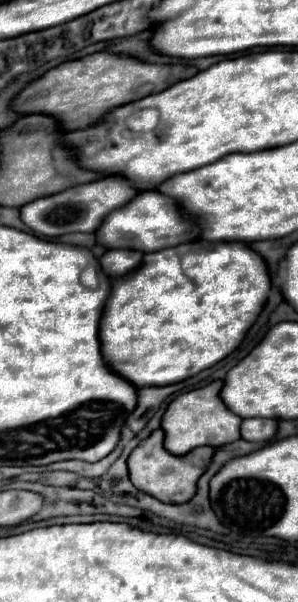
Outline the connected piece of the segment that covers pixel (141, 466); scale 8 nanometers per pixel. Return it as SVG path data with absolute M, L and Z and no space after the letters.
M156 429L146 441L142 441L128 459L130 481L144 493L156 497L162 503L186 503L196 495L196 485L202 473L208 469L214 455L214 447L198 447L182 457L176 457L164 449L164 431Z

